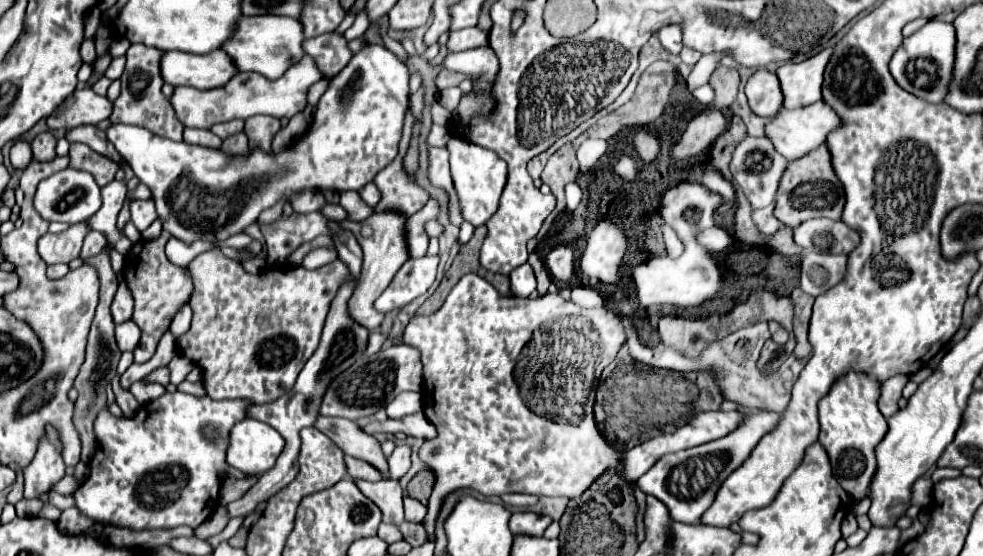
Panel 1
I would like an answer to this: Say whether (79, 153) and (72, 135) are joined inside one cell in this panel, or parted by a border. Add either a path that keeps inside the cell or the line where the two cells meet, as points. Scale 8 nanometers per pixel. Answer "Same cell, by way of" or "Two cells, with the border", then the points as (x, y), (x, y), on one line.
Two cells, with the border (71, 144), (85, 143), (94, 151), (97, 151), (102, 155), (106, 155), (106, 157), (110, 157), (110, 159), (113, 159), (117, 164), (120, 165)

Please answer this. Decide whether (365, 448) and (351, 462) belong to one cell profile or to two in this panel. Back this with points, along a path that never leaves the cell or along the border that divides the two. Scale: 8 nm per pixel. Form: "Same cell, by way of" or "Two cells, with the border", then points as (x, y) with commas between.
Two cells, with the border (345, 455), (351, 455), (360, 459), (364, 459), (364, 461), (368, 461), (368, 463), (371, 463), (374, 467), (377, 467), (386, 476)

